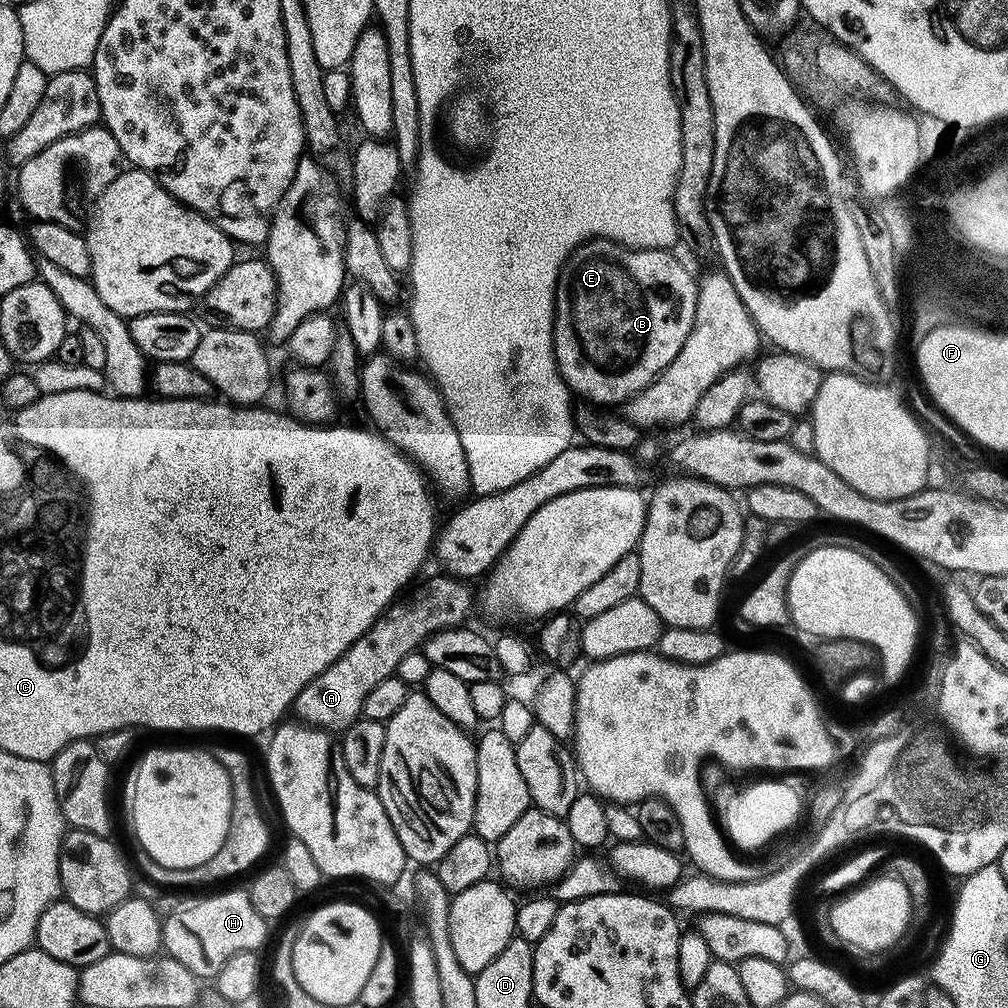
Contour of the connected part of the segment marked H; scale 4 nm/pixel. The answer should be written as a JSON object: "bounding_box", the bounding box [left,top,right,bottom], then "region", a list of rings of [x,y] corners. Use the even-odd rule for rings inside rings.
{"bounding_box":[162,891,269,978],"region":[[[247,891],[220,892],[217,896],[208,896],[197,904],[188,904],[177,912],[165,915],[162,920],[162,948],[167,955],[175,957],[196,977],[214,978],[226,966],[234,954],[256,952],[264,944],[268,936],[269,921],[254,910],[254,902],[250,902]],[[186,932],[194,936],[202,954],[187,954],[185,950]]]}

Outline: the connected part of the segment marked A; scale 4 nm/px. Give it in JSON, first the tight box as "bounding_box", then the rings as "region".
{"bounding_box":[294,575,474,730],"region":[[[439,575],[426,581],[421,588],[413,587],[407,594],[393,600],[390,607],[376,619],[374,626],[366,630],[366,634],[362,634],[362,638],[358,638],[358,642],[354,642],[354,646],[350,646],[350,650],[338,658],[338,662],[326,666],[326,670],[322,670],[314,682],[305,686],[294,705],[297,721],[325,730],[349,728],[361,719],[366,694],[370,694],[378,682],[393,676],[398,662],[402,662],[406,654],[417,651],[432,633],[459,628],[467,621],[464,619],[471,614],[472,608],[474,612],[473,585],[455,576]]]}

